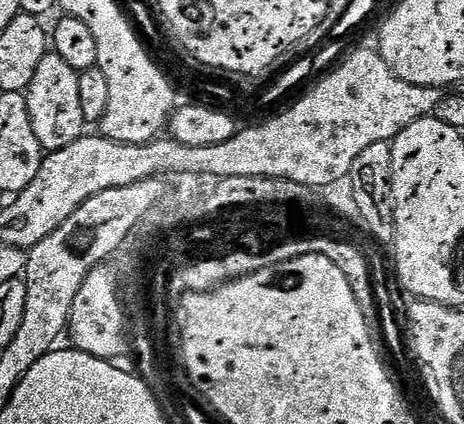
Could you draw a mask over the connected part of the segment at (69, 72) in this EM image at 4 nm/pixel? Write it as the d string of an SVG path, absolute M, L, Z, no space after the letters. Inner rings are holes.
M53 50L48 51L41 66L37 66L37 74L33 74L33 82L25 95L33 128L44 153L61 150L69 146L69 142L77 142L88 131L87 112L83 109L83 84L79 80L82 80L79 71Z

